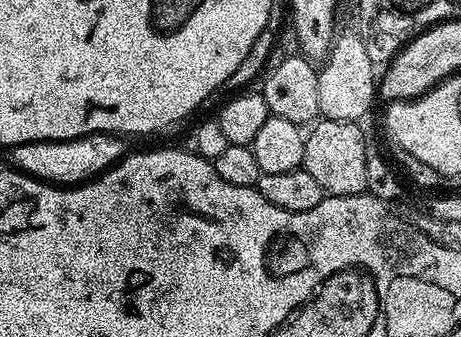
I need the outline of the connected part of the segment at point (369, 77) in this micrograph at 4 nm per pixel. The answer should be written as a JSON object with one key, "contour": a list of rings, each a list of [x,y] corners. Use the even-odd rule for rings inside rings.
{"contour":[[[356,31],[345,32],[334,39],[333,47],[324,57],[325,65],[320,65],[319,78],[319,110],[326,120],[360,121],[360,116],[369,112],[375,100],[375,66],[371,58],[367,58],[367,50],[363,46],[360,35]]]}

